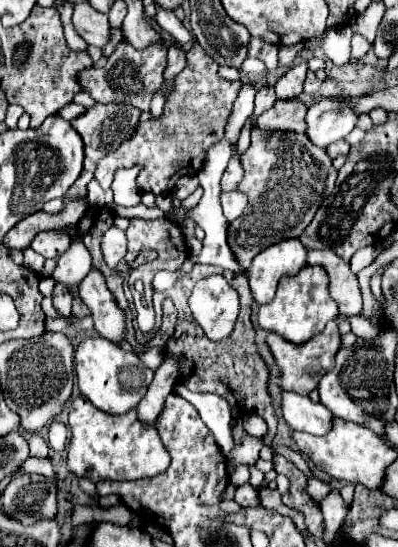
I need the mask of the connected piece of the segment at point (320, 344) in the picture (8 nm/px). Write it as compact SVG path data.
M329 321L327 327L321 333L317 333L313 339L309 339L305 345L293 345L291 341L285 341L283 337L277 337L275 333L267 335L267 343L269 343L271 353L273 353L279 369L281 369L281 387L285 391L295 391L295 393L301 393L301 395L309 395L317 387L323 373L327 373L333 367L335 353L339 351L339 345L341 345L341 335L337 331L337 323Z

